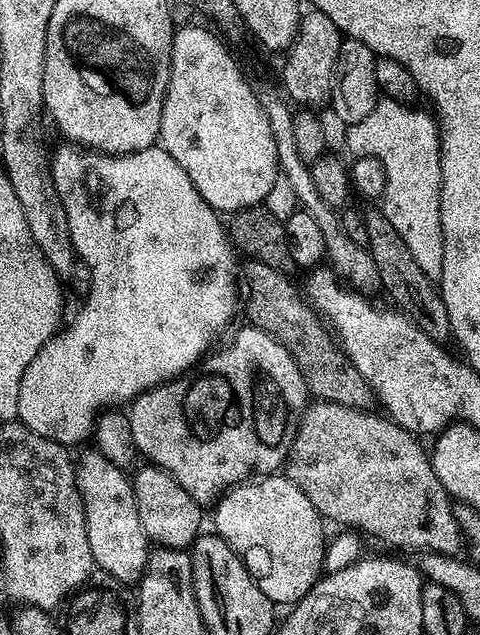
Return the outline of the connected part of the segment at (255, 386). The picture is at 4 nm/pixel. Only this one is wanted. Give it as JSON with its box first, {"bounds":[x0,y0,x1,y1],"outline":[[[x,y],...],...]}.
{"bounds":[126,326,310,506],"outline":[[[244,326],[244,329],[233,338],[232,344],[226,345],[221,352],[215,352],[213,351],[191,374],[181,374],[174,380],[158,384],[155,388],[149,388],[147,392],[131,401],[126,412],[130,422],[130,434],[134,434],[134,446],[137,453],[143,459],[145,456],[148,459],[145,461],[149,465],[170,473],[174,478],[174,482],[178,482],[178,486],[182,486],[182,490],[186,490],[186,494],[190,494],[190,498],[194,498],[202,506],[211,505],[219,500],[229,488],[235,488],[236,485],[245,483],[245,481],[257,474],[272,474],[285,467],[288,451],[292,448],[292,439],[296,437],[296,428],[300,425],[300,417],[310,396],[302,374],[298,370],[294,358],[290,358],[286,346],[279,344],[274,337],[263,332],[261,328]]]}

